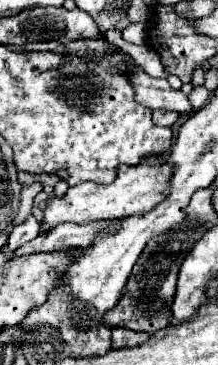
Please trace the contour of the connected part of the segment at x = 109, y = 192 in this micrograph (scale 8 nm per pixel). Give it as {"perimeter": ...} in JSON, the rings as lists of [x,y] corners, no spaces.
{"perimeter":[[[153,158],[153,162],[141,162],[141,166],[119,166],[117,180],[113,184],[97,184],[97,182],[81,182],[71,186],[65,196],[51,196],[45,202],[43,210],[43,226],[47,230],[73,222],[73,224],[89,224],[99,220],[119,220],[125,216],[139,216],[145,210],[153,208],[157,202],[157,194],[165,190],[165,178],[169,178],[169,166],[163,160]]]}

